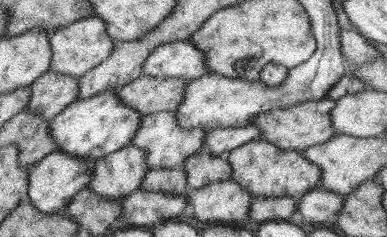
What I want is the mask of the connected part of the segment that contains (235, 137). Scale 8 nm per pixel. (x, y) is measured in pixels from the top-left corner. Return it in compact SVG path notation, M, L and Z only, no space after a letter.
M250 123L246 127L208 129L205 132L205 143L201 151L208 150L212 155L223 157L233 149L259 139L260 136L261 131Z

